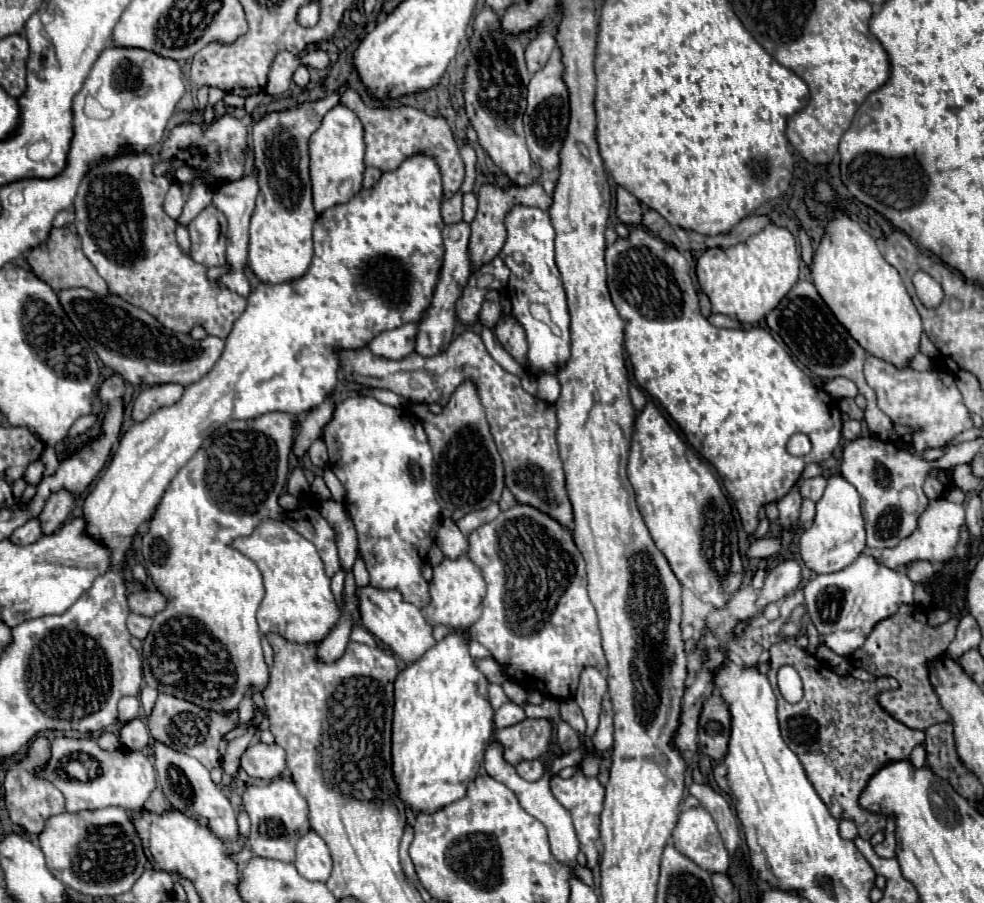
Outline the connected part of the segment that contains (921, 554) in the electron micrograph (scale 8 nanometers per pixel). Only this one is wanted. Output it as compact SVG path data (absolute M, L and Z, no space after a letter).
M944 498L930 500L926 510L918 518L918 528L908 538L904 538L896 548L878 550L878 552L874 552L874 556L878 558L878 562L882 562L882 566L890 566L892 570L902 564L914 562L914 560L948 562L954 556L954 548L958 544L958 534L960 534L962 524L964 524L964 506L962 504L954 504Z

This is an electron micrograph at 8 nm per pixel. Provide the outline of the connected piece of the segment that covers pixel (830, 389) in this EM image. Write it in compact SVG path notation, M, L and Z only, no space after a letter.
M834 378L834 380L828 380L824 384L824 390L834 398L834 400L840 400L840 398L854 398L858 394L858 388L854 382L850 382L848 378Z

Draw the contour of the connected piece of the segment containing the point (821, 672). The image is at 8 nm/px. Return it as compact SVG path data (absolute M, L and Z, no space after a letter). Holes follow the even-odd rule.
M780 640L770 648L770 662L772 668L768 678L776 690L778 720L784 742L800 758L808 780L822 802L826 802L830 814L838 820L852 820L858 826L858 834L868 840L872 834L884 830L886 818L870 814L858 806L864 786L878 768L894 760L906 760L912 748L924 742L922 730L902 726L902 722L890 718L890 714L878 706L876 696L884 690L896 690L898 682L894 678L862 682L852 676L838 676L830 668L822 666L816 656L798 648L790 640ZM782 664L792 664L804 682L804 698L796 704L786 702L778 692L776 672Z

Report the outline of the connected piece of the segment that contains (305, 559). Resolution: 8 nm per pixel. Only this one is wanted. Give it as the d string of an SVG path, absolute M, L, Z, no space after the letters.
M266 518L254 528L254 534L236 538L230 546L248 556L262 572L266 596L258 608L260 632L278 632L290 642L322 642L336 626L340 608L334 604L330 578L324 574L324 564L312 542L302 538L282 520Z

